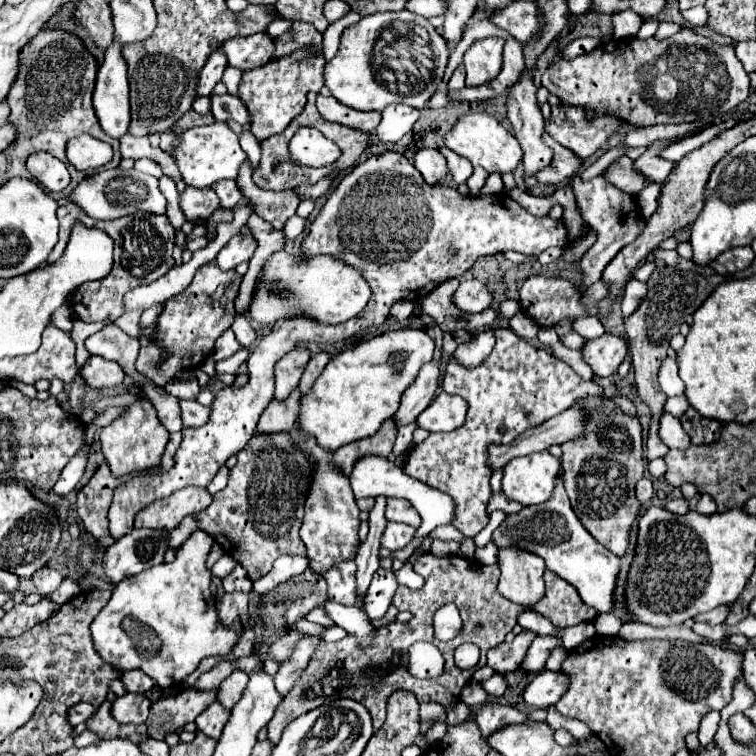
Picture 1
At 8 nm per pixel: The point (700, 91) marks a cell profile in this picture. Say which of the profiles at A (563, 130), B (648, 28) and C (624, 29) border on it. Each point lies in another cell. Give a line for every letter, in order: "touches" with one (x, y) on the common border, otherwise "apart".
A: touches (596, 115)
B: touches (642, 39)
C: touches (623, 40)

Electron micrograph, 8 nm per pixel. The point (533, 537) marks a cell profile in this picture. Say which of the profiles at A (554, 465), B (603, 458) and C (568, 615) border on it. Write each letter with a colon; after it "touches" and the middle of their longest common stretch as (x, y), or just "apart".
A: touches (543, 501)
B: touches (583, 525)
C: touches (574, 587)

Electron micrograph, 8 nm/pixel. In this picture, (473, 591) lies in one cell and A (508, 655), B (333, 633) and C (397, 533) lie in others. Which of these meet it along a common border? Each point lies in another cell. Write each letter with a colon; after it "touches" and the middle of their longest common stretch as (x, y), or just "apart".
A: touches (489, 649)
B: touches (335, 641)
C: apart

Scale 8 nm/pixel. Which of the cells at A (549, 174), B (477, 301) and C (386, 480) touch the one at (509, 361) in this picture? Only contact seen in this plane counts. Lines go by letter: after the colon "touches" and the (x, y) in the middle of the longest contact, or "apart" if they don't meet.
A: apart
B: apart
C: touches (433, 488)

